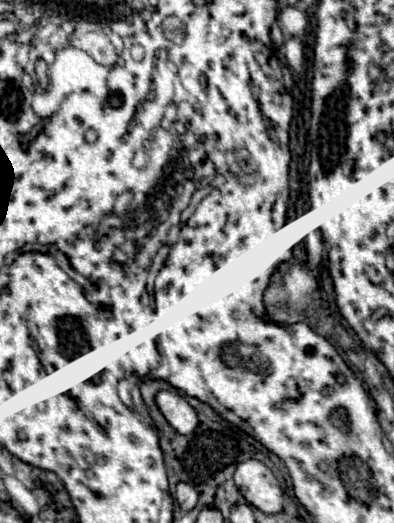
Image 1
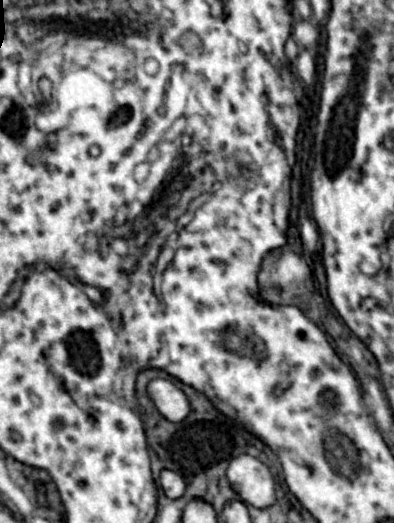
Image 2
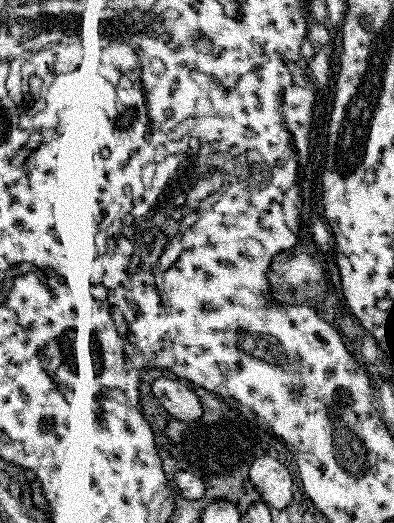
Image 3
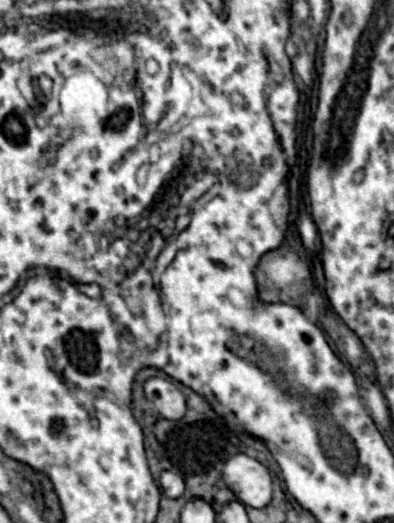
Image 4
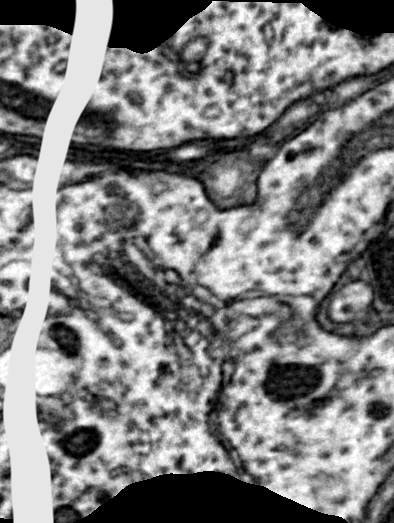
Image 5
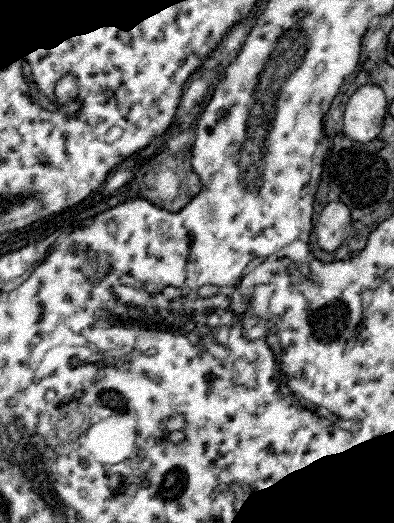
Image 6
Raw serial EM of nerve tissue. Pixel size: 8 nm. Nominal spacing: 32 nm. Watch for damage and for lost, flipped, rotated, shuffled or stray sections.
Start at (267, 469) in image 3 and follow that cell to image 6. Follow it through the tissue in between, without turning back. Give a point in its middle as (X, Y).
(364, 118)

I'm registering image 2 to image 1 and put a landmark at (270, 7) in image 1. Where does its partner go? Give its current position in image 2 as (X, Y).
(285, 22)

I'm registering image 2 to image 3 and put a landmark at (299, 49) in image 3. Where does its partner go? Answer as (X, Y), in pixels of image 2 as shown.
(283, 48)

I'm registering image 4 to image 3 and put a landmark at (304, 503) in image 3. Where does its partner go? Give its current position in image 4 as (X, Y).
(288, 502)

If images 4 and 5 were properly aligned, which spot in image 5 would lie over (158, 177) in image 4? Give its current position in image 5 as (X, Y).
(126, 299)

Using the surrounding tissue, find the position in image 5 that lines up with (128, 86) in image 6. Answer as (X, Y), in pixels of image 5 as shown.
(247, 77)

